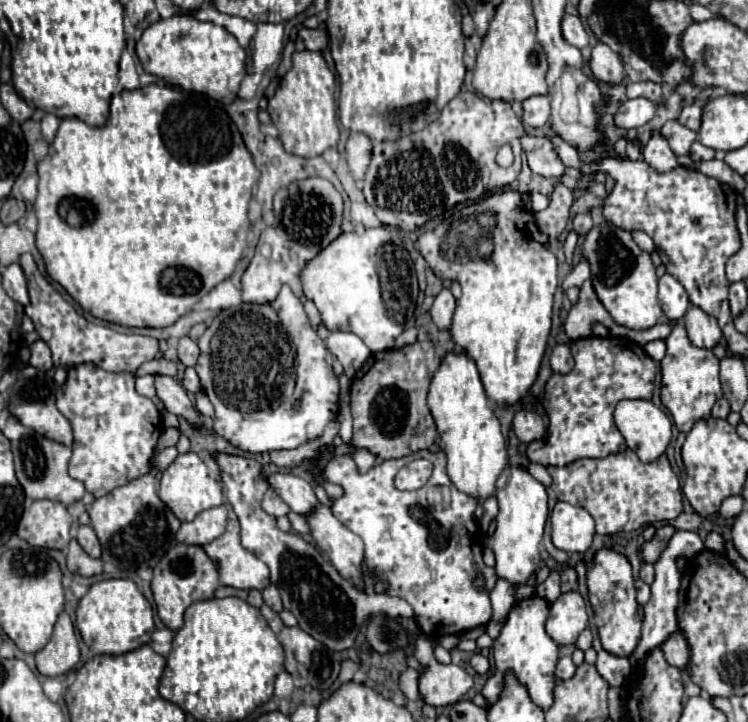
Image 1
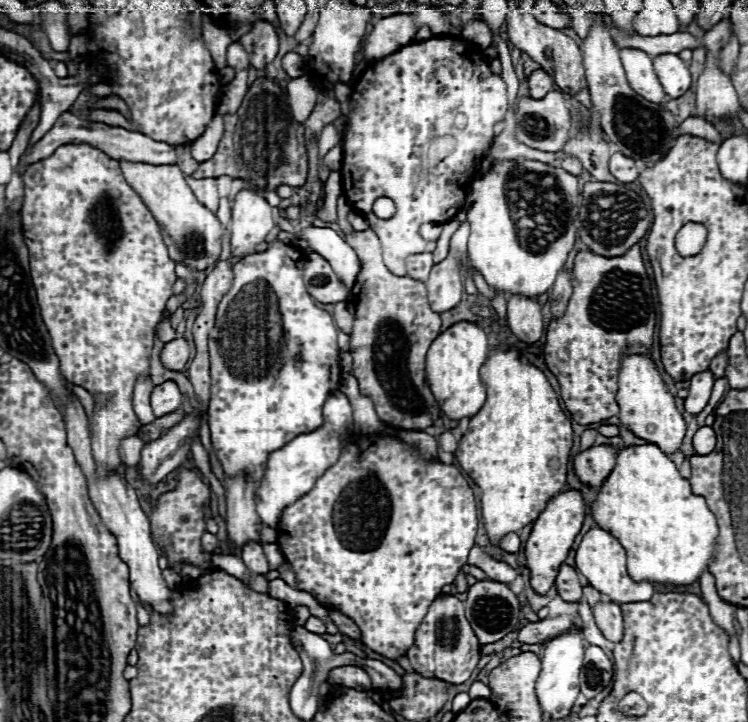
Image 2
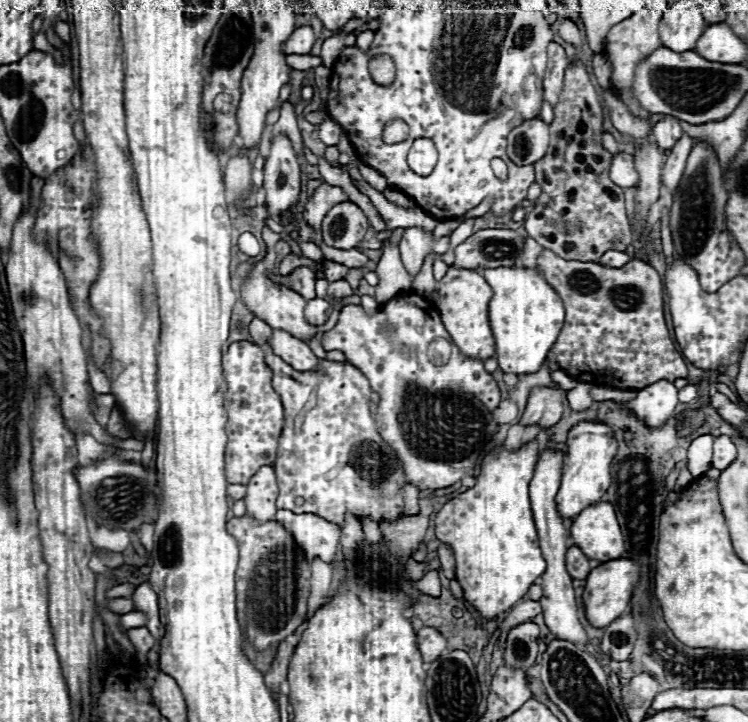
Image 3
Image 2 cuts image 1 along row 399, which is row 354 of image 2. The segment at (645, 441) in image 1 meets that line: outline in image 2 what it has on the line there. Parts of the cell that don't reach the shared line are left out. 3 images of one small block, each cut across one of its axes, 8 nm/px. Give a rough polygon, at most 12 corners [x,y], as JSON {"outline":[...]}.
{"outline":[[624,356],[620,424],[678,452],[686,424],[650,356]]}

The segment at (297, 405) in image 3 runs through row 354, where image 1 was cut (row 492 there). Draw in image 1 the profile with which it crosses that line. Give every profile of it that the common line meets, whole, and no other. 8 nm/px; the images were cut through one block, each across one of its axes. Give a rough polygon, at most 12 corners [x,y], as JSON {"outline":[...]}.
{"outline":[[274,488],[266,490],[262,508],[268,514],[286,516],[288,504]]}

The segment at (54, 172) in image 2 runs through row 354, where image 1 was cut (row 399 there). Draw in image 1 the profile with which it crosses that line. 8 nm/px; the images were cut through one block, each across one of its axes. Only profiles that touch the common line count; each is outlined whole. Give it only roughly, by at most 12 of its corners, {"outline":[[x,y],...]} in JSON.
{"outline":[[68,372],[68,472],[96,498],[152,470],[162,422],[134,374]]}

